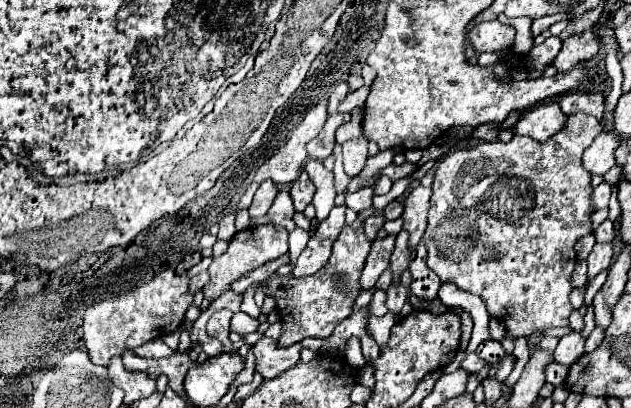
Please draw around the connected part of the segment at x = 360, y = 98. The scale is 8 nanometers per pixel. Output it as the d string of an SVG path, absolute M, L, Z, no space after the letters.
M364 85L356 91L348 93L345 100L338 107L340 113L351 113L355 107L362 107L369 94L370 87Z

